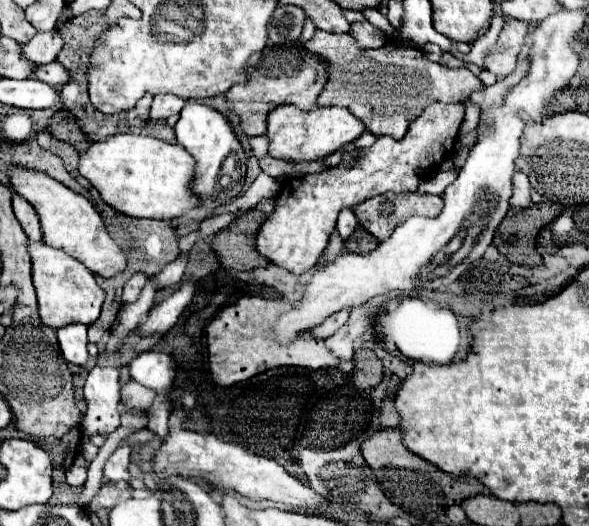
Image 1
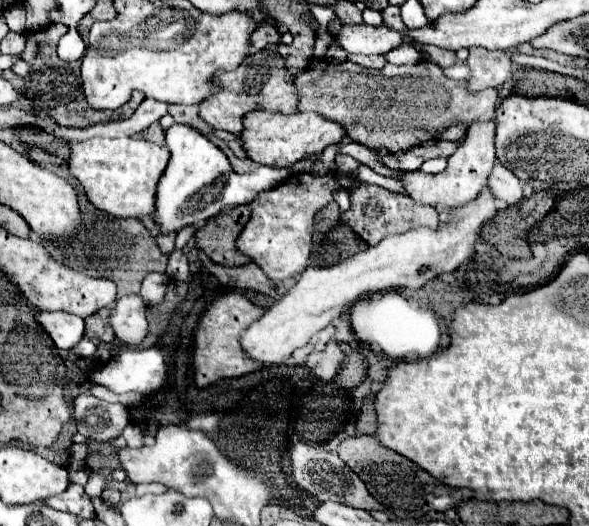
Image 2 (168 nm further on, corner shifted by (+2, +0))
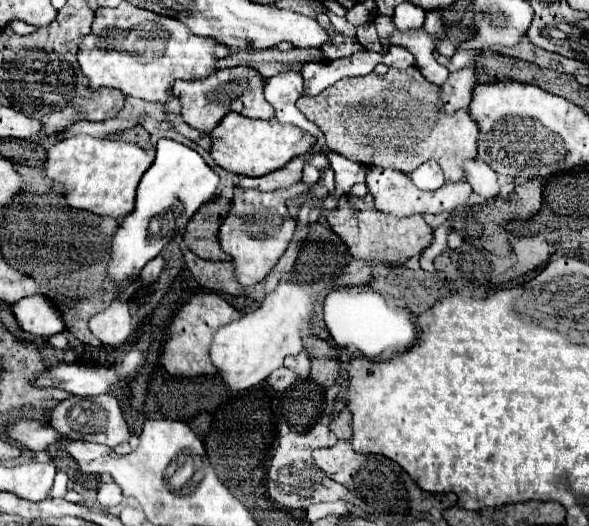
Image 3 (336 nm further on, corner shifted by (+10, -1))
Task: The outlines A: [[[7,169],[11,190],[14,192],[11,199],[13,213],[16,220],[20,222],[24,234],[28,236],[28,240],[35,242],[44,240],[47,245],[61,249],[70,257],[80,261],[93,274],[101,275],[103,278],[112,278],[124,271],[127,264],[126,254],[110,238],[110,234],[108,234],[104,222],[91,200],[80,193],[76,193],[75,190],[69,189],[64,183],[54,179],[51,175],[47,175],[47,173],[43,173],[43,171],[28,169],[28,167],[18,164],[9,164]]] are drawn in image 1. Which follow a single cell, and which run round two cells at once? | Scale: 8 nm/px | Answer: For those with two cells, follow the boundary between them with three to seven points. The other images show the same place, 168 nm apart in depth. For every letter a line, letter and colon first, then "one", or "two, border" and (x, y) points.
A: two, border (14, 193), (19, 194), (35, 210), (43, 239)

